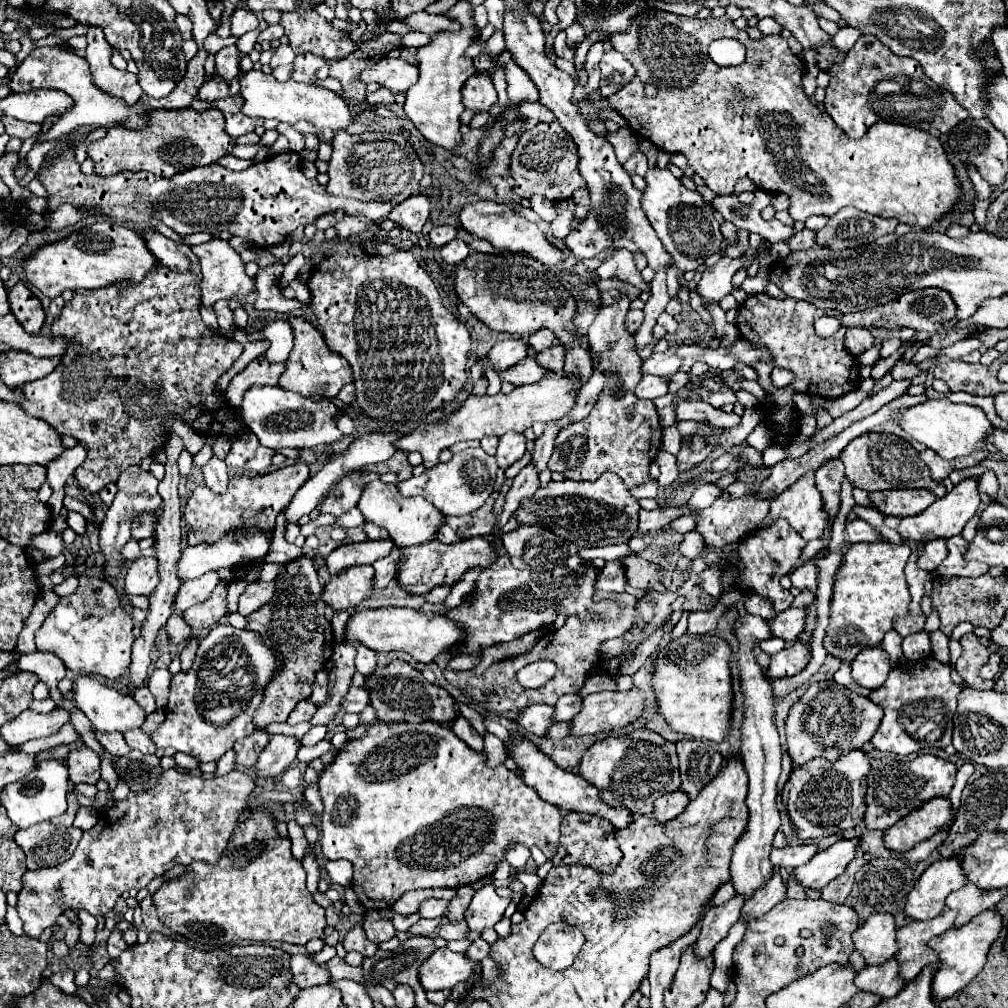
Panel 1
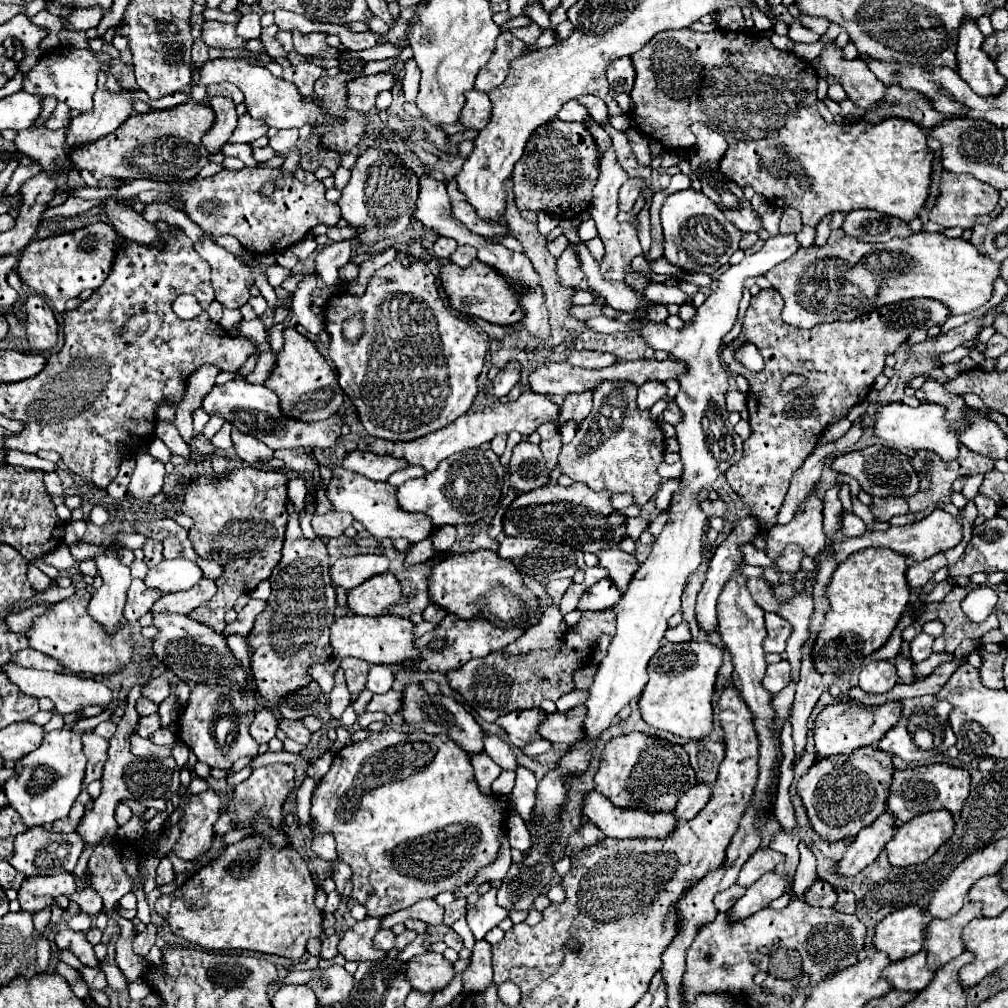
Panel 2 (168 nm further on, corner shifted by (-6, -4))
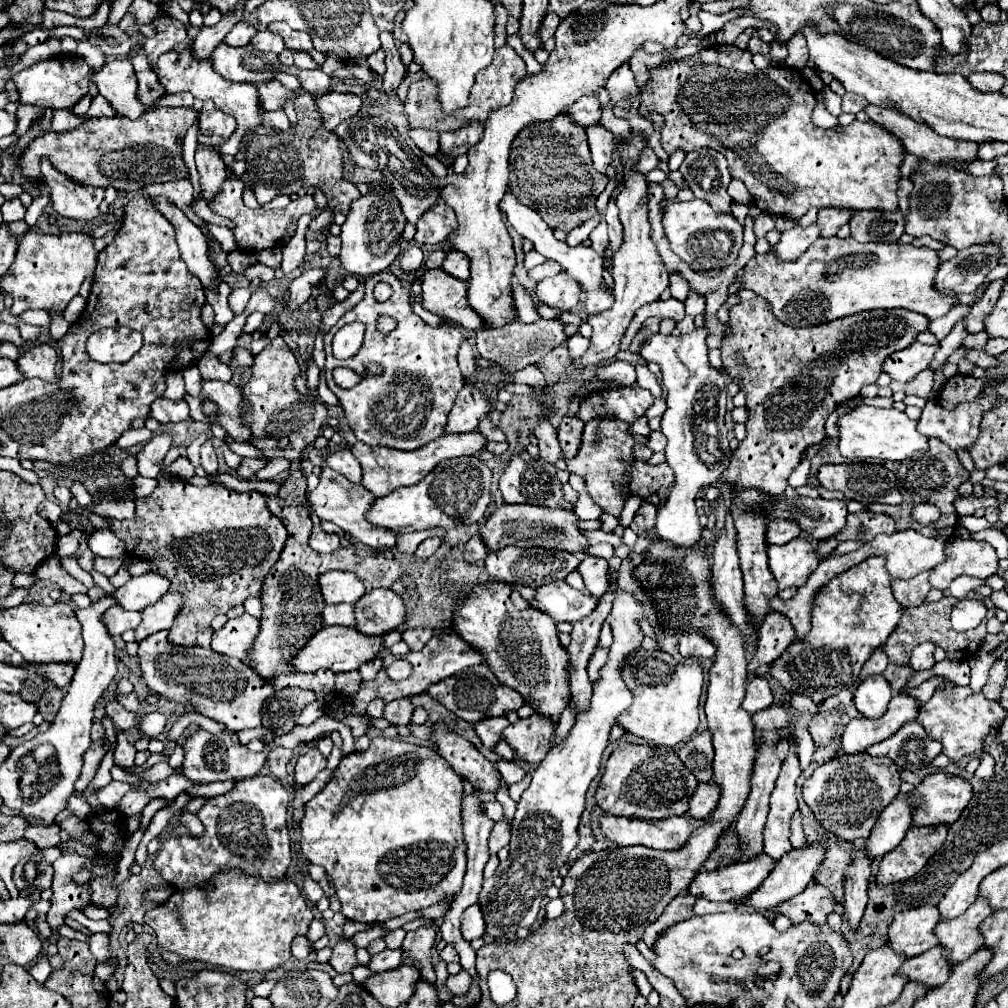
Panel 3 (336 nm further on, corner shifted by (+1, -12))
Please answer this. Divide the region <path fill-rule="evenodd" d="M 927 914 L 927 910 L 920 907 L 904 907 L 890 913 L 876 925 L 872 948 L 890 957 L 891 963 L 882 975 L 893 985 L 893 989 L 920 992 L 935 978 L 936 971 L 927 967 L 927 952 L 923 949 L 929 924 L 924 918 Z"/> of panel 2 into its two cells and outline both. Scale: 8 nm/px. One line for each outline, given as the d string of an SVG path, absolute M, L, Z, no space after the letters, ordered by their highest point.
M904 907L876 925L872 948L886 953L891 961L903 960L923 950L927 910Z
M923 949L903 960L891 961L882 975L893 985L893 989L920 992L935 978L936 971L927 964L927 952Z

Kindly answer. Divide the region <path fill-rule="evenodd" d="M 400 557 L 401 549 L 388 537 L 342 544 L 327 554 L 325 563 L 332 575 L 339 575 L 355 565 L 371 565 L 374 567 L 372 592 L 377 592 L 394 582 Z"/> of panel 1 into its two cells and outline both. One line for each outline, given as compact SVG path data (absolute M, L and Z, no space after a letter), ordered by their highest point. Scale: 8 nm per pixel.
M392 538L367 539L352 544L342 544L332 549L325 557L328 572L332 575L339 575L347 571L348 567L355 565L371 565L375 560L384 558L392 552L395 547Z
M394 547L388 556L375 560L375 563L371 564L374 567L372 592L387 589L394 582L400 557L401 549Z

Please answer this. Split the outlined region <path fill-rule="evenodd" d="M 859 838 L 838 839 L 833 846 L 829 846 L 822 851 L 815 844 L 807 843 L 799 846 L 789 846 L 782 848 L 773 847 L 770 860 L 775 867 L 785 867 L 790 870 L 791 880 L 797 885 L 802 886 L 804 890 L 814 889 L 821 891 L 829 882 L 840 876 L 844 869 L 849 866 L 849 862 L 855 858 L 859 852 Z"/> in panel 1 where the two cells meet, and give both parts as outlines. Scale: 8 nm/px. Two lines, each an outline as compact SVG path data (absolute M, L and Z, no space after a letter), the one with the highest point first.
M859 838L838 839L833 846L819 851L803 866L790 870L791 880L804 890L821 891L840 876L859 852Z
M807 843L799 846L789 846L782 848L773 847L770 860L775 867L785 867L786 869L797 868L803 866L806 862L810 861L819 848L815 844Z

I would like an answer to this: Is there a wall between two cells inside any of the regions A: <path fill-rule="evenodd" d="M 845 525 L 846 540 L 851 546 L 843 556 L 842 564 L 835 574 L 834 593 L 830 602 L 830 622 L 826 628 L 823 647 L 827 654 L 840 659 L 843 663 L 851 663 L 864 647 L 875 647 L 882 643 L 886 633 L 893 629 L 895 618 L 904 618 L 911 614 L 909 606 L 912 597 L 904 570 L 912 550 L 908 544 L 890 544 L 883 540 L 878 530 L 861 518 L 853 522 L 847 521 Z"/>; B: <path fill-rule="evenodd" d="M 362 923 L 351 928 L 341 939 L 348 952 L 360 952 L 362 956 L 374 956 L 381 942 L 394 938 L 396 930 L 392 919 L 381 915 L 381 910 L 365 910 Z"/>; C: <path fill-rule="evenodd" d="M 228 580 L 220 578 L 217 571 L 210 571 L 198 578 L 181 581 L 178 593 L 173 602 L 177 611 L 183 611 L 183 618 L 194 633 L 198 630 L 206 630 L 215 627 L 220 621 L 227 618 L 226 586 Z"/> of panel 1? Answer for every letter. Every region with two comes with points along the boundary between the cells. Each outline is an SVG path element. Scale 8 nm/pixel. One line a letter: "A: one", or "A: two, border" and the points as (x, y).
A: two, border (882, 539), (871, 542), (859, 541), (850, 543)
B: two, border (361, 923), (365, 935), (377, 945)
C: two, border (222, 579), (205, 600), (183, 611)

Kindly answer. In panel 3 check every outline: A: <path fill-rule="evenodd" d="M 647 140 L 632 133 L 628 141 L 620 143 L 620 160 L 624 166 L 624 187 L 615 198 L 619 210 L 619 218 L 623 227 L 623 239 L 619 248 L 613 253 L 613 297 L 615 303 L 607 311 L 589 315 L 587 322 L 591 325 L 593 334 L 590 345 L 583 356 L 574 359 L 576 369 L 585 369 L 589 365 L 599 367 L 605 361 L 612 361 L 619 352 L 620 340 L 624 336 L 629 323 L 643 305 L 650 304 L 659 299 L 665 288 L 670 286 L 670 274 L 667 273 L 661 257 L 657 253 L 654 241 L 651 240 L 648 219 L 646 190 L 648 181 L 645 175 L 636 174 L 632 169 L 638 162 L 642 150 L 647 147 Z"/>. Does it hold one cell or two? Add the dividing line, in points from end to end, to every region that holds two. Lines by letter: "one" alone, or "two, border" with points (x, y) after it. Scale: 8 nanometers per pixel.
A: one

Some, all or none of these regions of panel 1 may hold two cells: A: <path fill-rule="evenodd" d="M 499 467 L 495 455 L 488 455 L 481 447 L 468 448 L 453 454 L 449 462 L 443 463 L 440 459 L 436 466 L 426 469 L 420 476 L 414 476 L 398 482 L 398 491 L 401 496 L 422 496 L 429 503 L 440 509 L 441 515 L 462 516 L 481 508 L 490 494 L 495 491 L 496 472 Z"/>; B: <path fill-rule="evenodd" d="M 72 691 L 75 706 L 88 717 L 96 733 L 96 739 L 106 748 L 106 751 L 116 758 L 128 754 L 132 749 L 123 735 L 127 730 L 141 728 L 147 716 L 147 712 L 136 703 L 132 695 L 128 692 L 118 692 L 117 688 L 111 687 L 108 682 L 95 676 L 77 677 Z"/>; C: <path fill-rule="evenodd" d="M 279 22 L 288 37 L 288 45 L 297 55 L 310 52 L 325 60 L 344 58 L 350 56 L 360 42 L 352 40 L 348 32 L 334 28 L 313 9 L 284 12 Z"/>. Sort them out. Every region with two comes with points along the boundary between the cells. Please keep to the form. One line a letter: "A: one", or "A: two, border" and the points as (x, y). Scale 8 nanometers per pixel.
A: one
B: two, border (96, 733), (120, 731), (123, 734)
C: one

